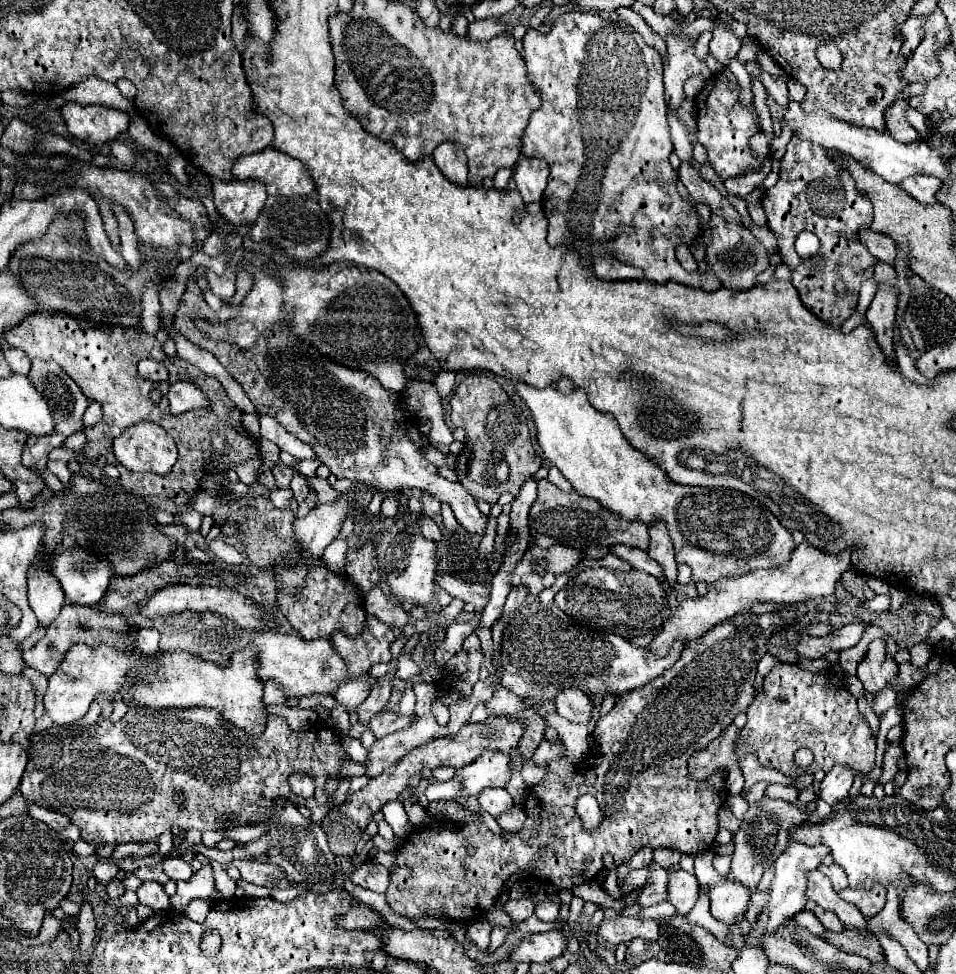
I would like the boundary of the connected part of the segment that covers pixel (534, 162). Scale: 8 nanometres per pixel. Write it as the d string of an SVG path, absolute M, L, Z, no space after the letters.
M523 158L515 168L515 182L517 190L525 204L537 202L543 196L543 190L547 188L549 178L549 166L547 160L541 158Z

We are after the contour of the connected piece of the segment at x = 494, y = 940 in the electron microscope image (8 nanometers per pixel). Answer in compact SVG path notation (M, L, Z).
M512 921L511 927L508 928L494 927L491 934L490 944L487 953L488 954L494 953L495 950L505 942L507 935L511 934L516 930L517 926L518 923Z

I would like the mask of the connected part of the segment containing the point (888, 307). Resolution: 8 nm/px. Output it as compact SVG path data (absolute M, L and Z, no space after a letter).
M879 286L877 294L875 294L873 302L871 302L871 306L865 312L867 314L867 324L875 332L875 338L881 344L883 352L887 356L893 356L893 358L895 358L895 350L893 350L893 326L895 326L897 302L899 302L899 296L897 296L897 292L893 288Z

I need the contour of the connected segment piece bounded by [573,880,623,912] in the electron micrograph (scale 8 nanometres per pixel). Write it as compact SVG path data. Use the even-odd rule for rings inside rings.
M593 880L593 882L583 882L583 884L579 884L579 886L575 886L573 888L573 894L575 896L579 896L579 898L583 898L585 902L595 902L595 904L603 904L605 908L613 908L613 910L617 910L617 912L621 912L623 910L623 900L615 900L615 898L609 898L605 892L603 892L603 888Z

